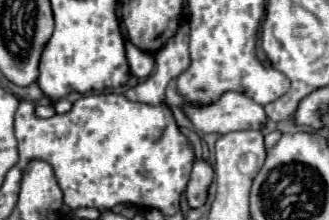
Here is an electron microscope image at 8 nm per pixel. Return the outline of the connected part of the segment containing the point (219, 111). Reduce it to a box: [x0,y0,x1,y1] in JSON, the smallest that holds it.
[185,91,267,133]

